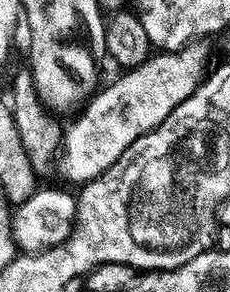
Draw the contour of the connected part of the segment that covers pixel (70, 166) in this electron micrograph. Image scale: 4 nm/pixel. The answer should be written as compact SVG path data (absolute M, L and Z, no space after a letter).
M210 39L192 40L177 51L154 53L149 59L135 68L124 71L117 80L107 88L102 87L84 105L84 108L74 117L75 122L64 131L63 162L64 174L76 184L84 184L95 180L121 156L121 154L137 140L137 138L156 129L185 100L191 97L208 73L211 58Z

